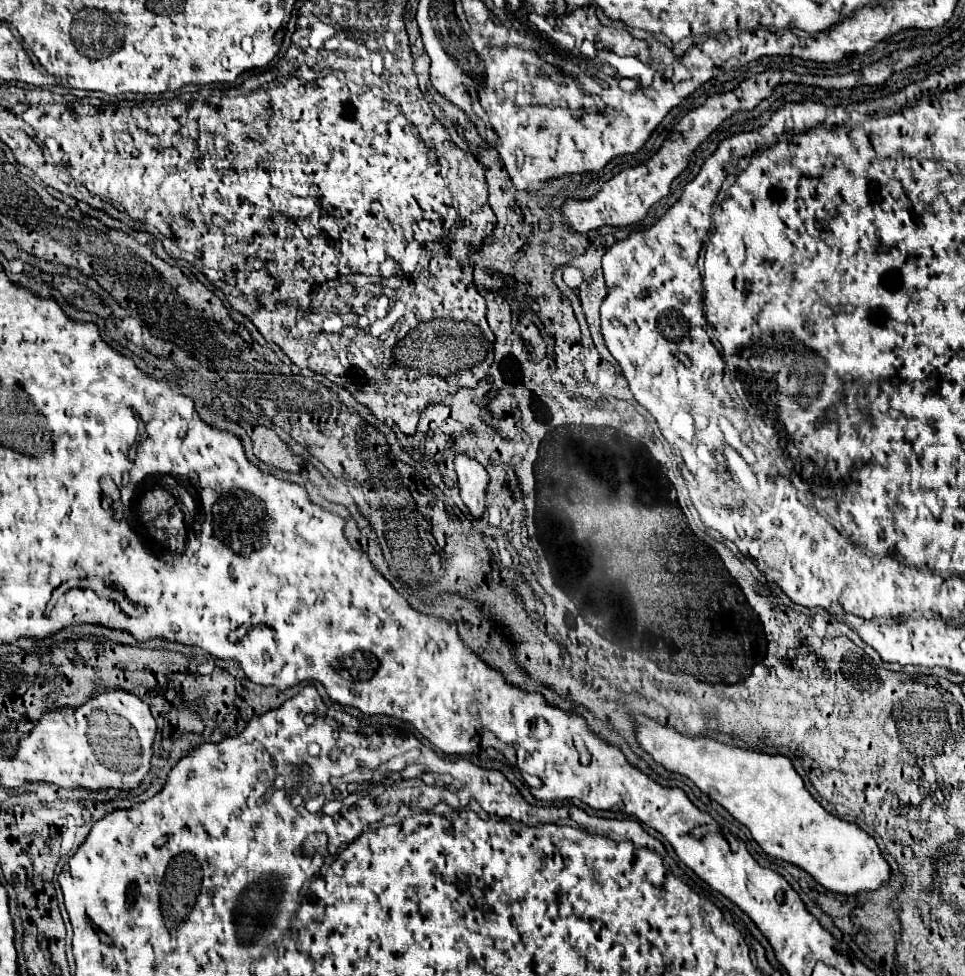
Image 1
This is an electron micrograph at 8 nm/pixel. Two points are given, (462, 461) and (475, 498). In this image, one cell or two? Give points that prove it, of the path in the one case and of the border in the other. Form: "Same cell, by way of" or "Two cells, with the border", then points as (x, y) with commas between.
Same cell, by way of (472, 481)

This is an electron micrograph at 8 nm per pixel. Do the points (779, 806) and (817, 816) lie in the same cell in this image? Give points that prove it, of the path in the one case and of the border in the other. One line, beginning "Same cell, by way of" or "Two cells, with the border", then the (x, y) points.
Same cell, by way of (798, 813)

